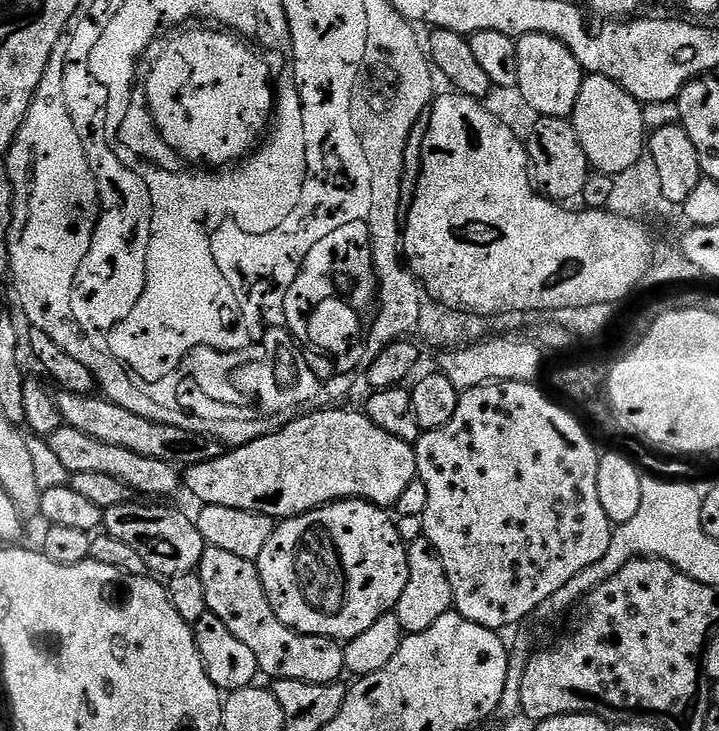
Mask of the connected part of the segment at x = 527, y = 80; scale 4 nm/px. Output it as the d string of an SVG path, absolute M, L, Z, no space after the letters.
M529 34L516 40L518 50L518 82L516 88L520 96L536 111L537 117L563 116L571 117L578 90L586 75L580 63L554 38L546 34Z

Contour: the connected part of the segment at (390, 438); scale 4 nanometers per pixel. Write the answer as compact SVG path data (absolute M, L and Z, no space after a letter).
M340 408L333 412L316 411L296 417L285 428L279 428L269 436L260 436L257 440L233 447L225 451L222 458L185 467L183 487L189 488L200 499L201 505L234 506L234 510L266 514L277 521L313 512L315 508L333 504L336 500L369 500L385 510L395 506L406 486L418 478L415 447L402 442L402 438L394 438L394 434L386 434L386 430L378 430L363 411L343 412Z

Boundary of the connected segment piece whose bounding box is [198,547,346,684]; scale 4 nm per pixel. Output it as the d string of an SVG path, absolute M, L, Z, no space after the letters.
M205 547L200 559L198 575L202 578L202 587L206 590L206 606L209 612L215 614L227 626L230 634L234 634L234 638L240 639L253 652L254 658L258 658L258 666L265 677L272 676L273 681L297 680L311 684L335 684L341 679L340 675L345 675L344 644L325 636L303 636L293 628L285 626L278 618L278 614L274 614L270 606L270 598L266 598L262 578L253 561L238 558L227 550Z

